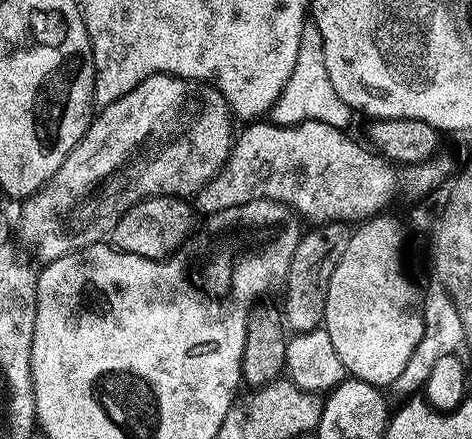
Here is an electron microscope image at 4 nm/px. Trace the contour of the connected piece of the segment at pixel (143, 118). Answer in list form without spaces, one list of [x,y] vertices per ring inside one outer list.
[[[155,73],[152,77],[147,77],[145,81],[138,83],[138,87],[134,87],[134,91],[122,95],[122,99],[118,99],[114,103],[103,106],[99,113],[93,116],[91,123],[88,125],[88,130],[82,135],[80,142],[72,148],[70,155],[62,163],[62,167],[52,176],[48,184],[40,189],[39,193],[23,202],[24,210],[20,213],[20,225],[24,228],[25,235],[32,240],[33,247],[44,256],[43,260],[45,262],[57,261],[59,257],[67,253],[101,244],[105,238],[112,234],[118,219],[122,219],[122,215],[126,215],[126,211],[130,211],[140,201],[147,201],[150,197],[188,199],[191,198],[191,193],[198,192],[197,194],[199,194],[201,191],[207,190],[211,186],[208,184],[211,181],[213,184],[219,178],[221,170],[231,158],[234,146],[232,121],[234,122],[234,114],[231,106],[228,105],[226,98],[212,85],[206,85],[203,81],[188,81],[184,77],[172,77],[168,73]]]

